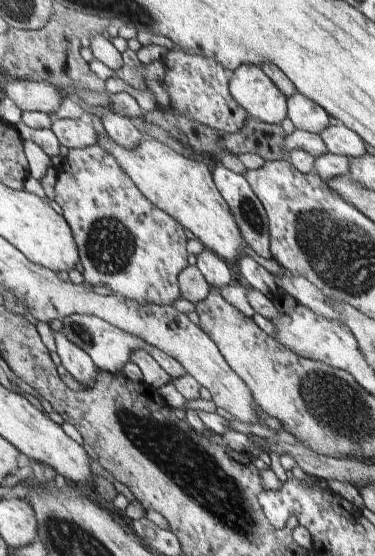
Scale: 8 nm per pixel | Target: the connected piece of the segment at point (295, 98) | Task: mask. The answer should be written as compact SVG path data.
M297 92L287 100L289 100L288 117L297 130L319 134L330 126L329 114L308 97Z

